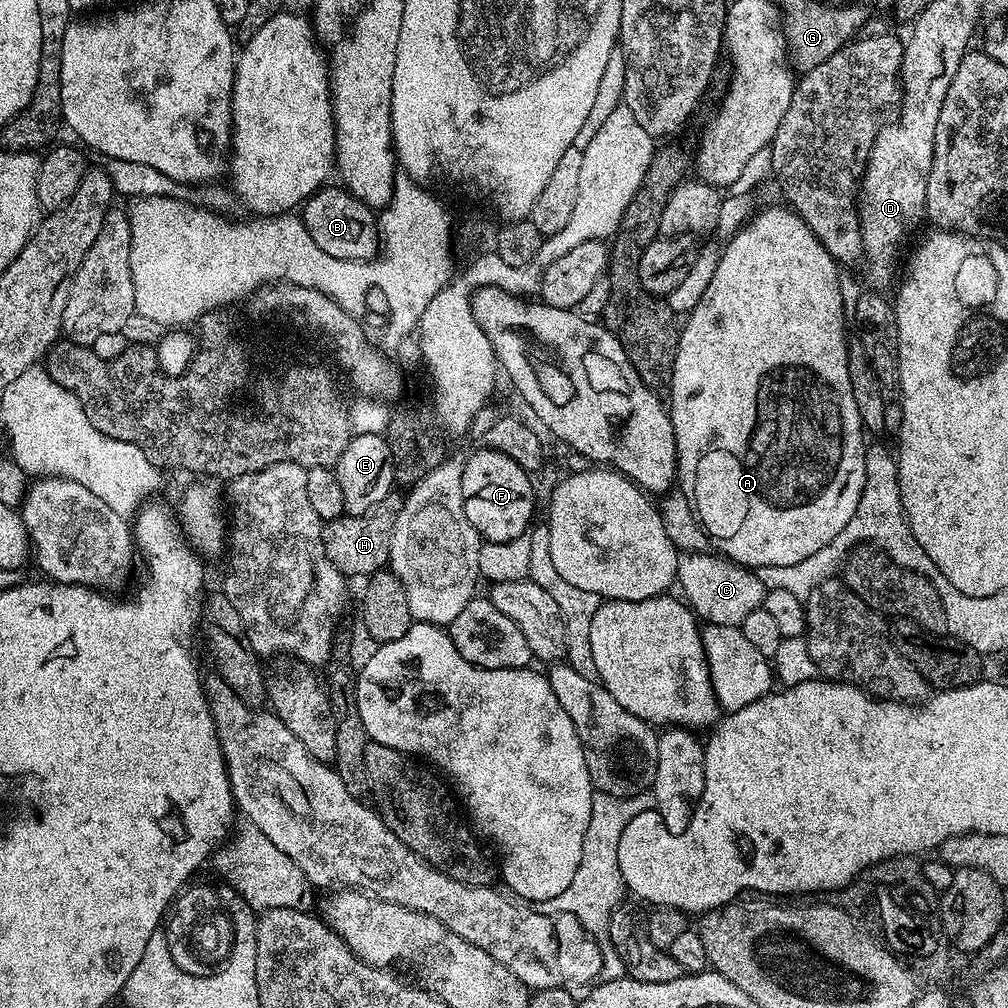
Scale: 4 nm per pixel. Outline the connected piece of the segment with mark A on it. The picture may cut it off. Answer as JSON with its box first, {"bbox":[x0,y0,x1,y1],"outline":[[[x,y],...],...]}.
{"bbox":[670,206,866,570],"outline":[[[788,206],[783,207],[768,208],[765,212],[762,212],[762,210],[757,211],[743,227],[734,233],[731,240],[725,243],[721,261],[718,262],[718,268],[714,270],[714,276],[709,286],[706,287],[705,294],[692,311],[687,313],[685,320],[688,321],[682,324],[679,329],[680,341],[676,347],[676,357],[674,358],[672,379],[670,381],[670,389],[672,388],[670,411],[672,413],[672,425],[674,426],[674,438],[676,439],[676,474],[679,487],[684,495],[688,497],[696,513],[696,518],[700,522],[700,527],[707,532],[709,541],[714,545],[715,551],[719,555],[733,560],[735,564],[743,564],[745,568],[753,570],[765,568],[766,566],[794,566],[794,562],[802,562],[802,558],[810,558],[810,554],[815,554],[816,551],[822,550],[822,546],[834,542],[834,538],[838,538],[838,534],[842,534],[842,529],[846,527],[846,522],[850,522],[850,518],[854,518],[854,510],[858,510],[858,502],[862,498],[862,486],[866,482],[866,462],[864,461],[864,450],[866,447],[864,436],[866,437],[866,429],[860,421],[858,402],[854,402],[854,386],[850,380],[850,366],[848,365],[850,333],[844,329],[846,317],[843,310],[842,290],[840,289],[842,268],[841,265],[837,264],[836,259],[828,253],[826,246],[812,233],[812,227],[804,221],[799,212]]]}

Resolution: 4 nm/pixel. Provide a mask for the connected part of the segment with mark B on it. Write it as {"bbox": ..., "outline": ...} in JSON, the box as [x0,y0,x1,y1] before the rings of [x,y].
{"bbox":[302,187,382,261],"outline":[[[332,187],[321,188],[319,192],[309,196],[302,205],[302,219],[306,230],[310,230],[310,238],[314,238],[314,243],[334,258],[371,261],[371,256],[375,252],[377,255],[382,248],[377,213],[343,187]]]}

